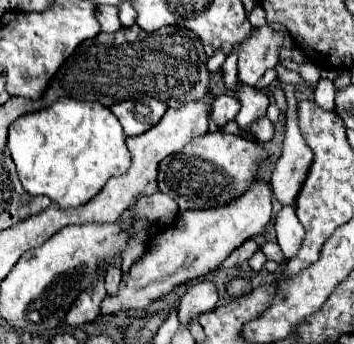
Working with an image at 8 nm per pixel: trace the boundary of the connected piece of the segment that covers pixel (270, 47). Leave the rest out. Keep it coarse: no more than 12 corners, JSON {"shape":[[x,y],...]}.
{"shape":[[269,25],[253,29],[239,51],[239,81],[257,87],[293,47]]}

